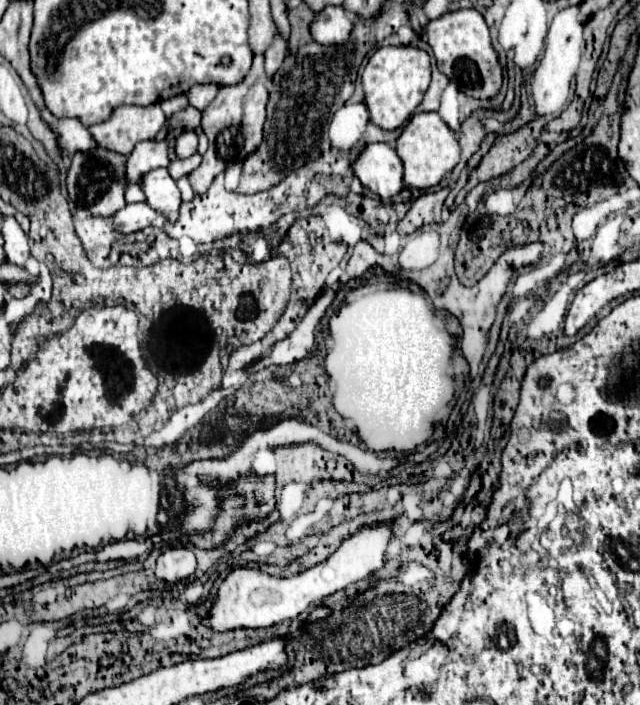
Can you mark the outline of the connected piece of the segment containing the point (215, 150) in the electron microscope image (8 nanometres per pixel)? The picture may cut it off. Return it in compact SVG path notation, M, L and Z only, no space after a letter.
M254 55L254 63L250 73L244 77L242 83L232 87L222 87L214 101L202 111L202 131L208 137L208 151L198 169L194 169L188 179L194 193L208 191L210 183L218 173L222 173L228 165L238 159L244 159L252 153L262 141L262 125L266 117L266 103L268 103L268 89L266 89L266 71L264 71L264 55Z

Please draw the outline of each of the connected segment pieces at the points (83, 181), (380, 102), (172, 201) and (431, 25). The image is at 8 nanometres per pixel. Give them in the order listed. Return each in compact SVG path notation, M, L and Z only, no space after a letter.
M100 149L96 151L96 155L74 155L72 165L68 169L68 179L66 179L66 185L70 187L70 199L78 207L86 207L92 215L112 217L116 211L120 211L126 205L124 163L126 163L124 155L112 153L108 149Z
M412 45L380 47L368 61L362 73L364 103L370 111L370 121L382 129L402 127L420 105L424 91L430 85L430 57L424 49Z
M160 167L156 171L148 171L148 175L144 175L140 185L146 195L148 205L152 209L160 211L162 215L166 215L166 219L176 221L178 207L180 207L182 199L180 199L180 191L176 187L176 181L170 177L168 169Z
M458 9L444 13L438 19L430 19L424 25L424 33L436 55L438 69L452 79L458 89L476 99L488 99L498 93L502 85L502 67L492 49L486 21L476 9Z

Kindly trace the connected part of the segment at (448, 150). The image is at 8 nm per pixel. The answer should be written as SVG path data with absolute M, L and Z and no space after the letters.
M416 113L408 125L402 127L400 137L396 139L396 155L402 159L404 167L404 185L416 189L434 187L460 159L460 145L454 137L454 131L440 119L438 113Z

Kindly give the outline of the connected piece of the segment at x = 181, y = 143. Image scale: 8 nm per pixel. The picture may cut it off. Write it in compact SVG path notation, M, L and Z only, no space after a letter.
M188 131L188 133L182 133L176 137L178 159L188 159L190 155L196 153L196 147L198 147L198 135L194 131Z

